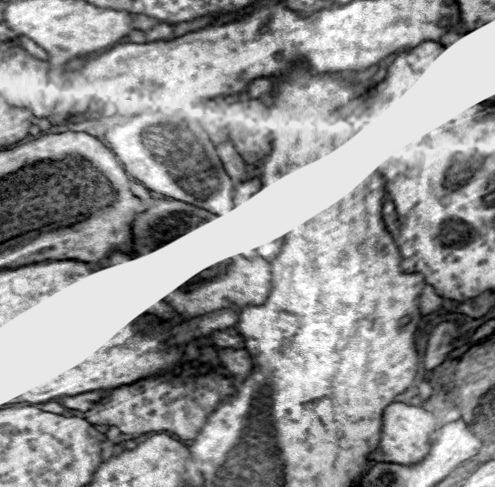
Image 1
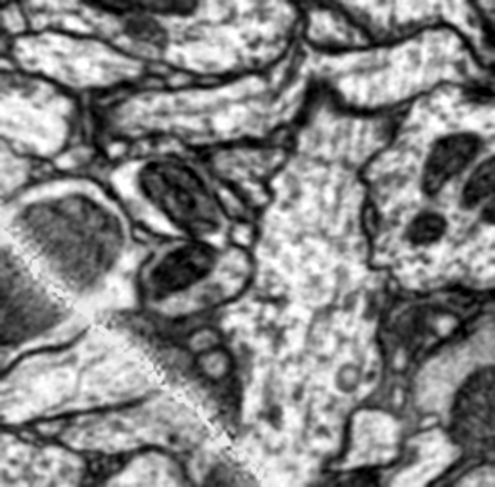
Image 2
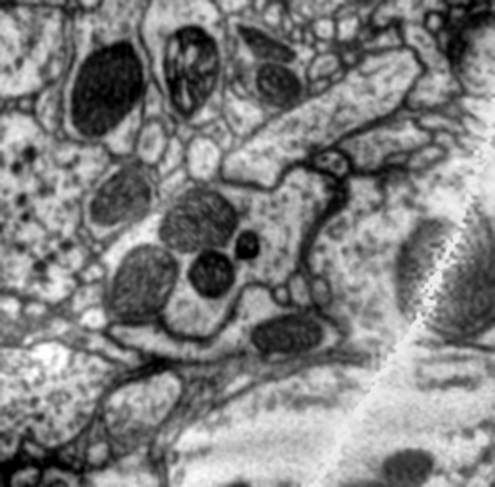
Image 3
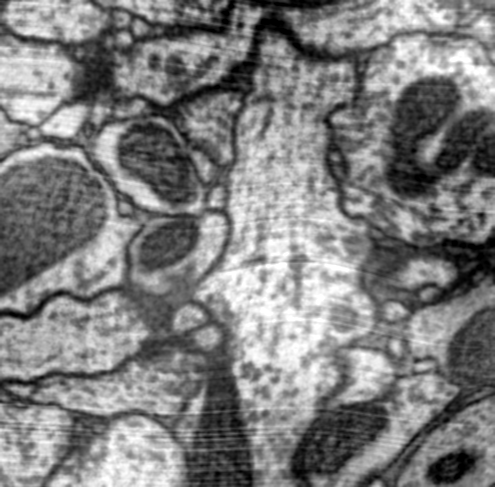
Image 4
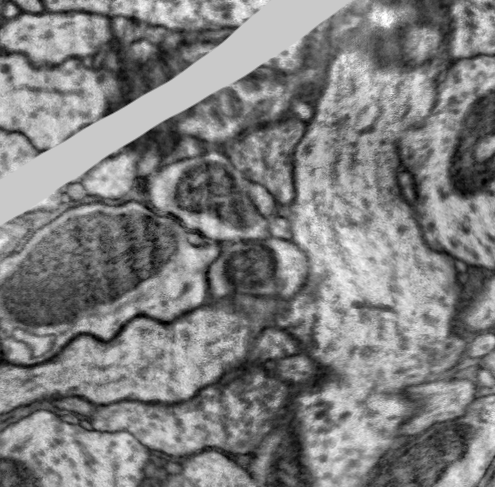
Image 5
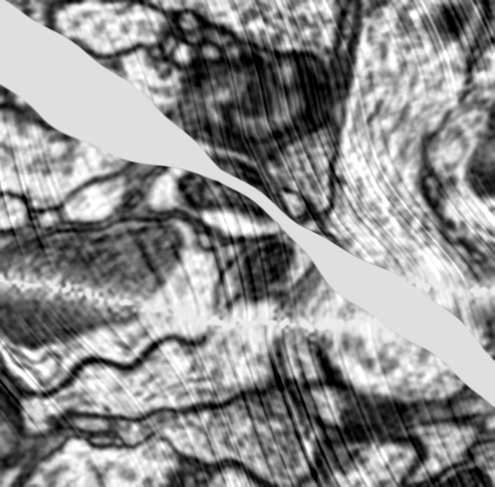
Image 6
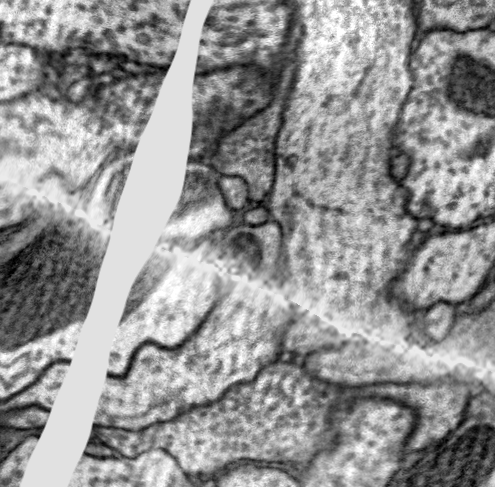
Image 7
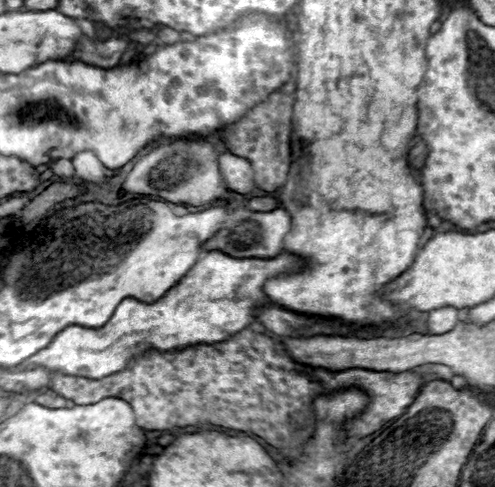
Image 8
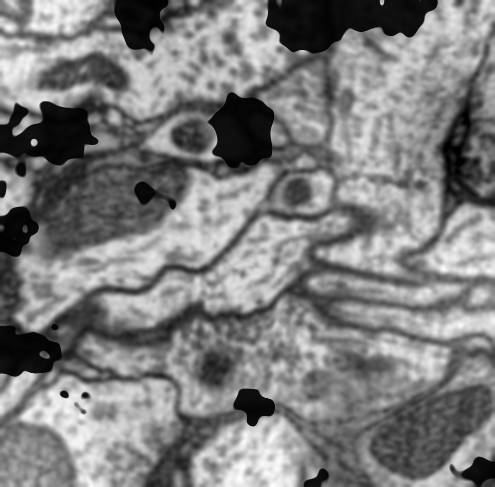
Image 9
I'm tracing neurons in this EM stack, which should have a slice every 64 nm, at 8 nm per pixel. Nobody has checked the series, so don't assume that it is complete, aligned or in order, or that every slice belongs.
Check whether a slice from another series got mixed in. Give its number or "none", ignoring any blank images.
3

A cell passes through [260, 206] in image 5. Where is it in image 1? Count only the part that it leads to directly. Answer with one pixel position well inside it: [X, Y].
[235, 167]

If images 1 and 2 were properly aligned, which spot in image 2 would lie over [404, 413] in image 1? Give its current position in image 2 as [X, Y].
[377, 419]

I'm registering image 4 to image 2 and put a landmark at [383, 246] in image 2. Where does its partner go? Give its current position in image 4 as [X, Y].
[357, 194]

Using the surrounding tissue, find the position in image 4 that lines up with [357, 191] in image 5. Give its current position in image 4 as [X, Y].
[292, 160]

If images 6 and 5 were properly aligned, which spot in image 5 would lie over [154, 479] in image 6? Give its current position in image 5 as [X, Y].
[123, 470]

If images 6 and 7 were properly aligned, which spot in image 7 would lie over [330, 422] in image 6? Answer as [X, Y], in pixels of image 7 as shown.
[324, 378]

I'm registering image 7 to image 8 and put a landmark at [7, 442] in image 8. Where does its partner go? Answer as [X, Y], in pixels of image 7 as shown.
[16, 477]

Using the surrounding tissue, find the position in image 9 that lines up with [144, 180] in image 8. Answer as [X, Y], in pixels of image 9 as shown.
[174, 140]

